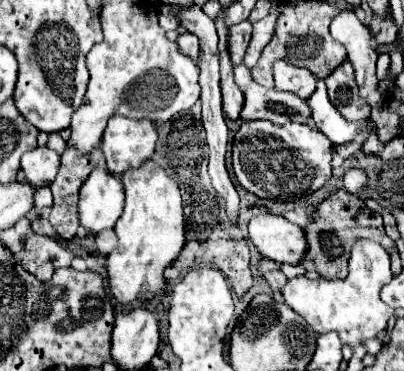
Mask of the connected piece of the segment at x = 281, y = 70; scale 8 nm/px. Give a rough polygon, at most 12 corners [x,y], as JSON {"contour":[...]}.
{"contour":[[284,59],[274,63],[274,87],[308,99],[318,77]]}

